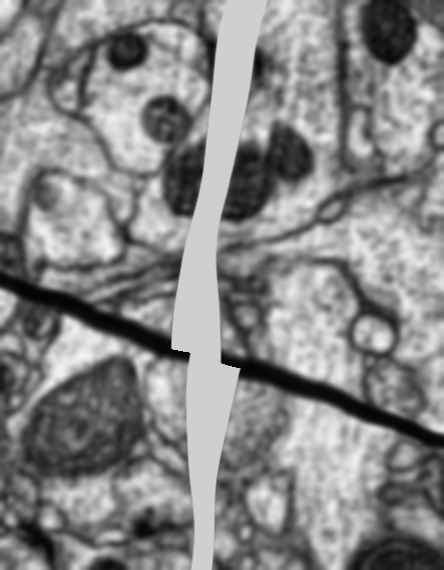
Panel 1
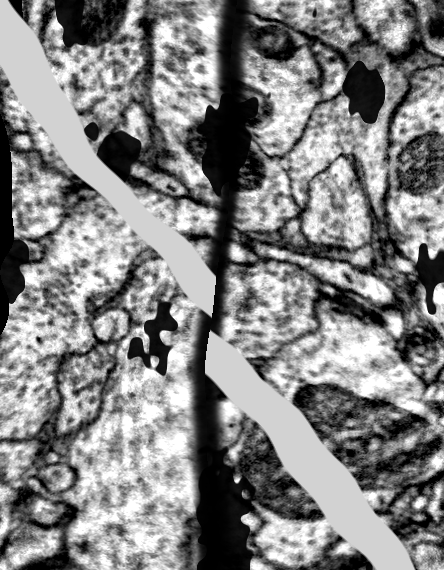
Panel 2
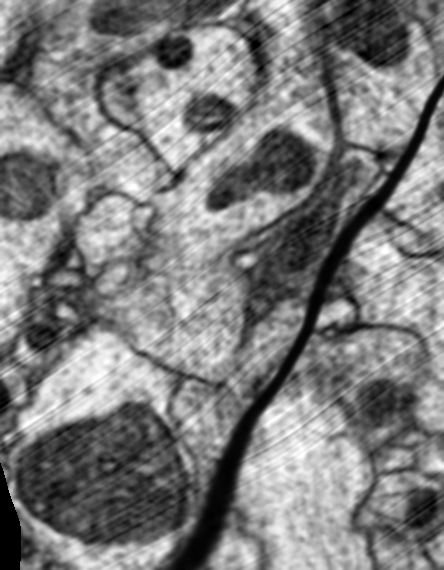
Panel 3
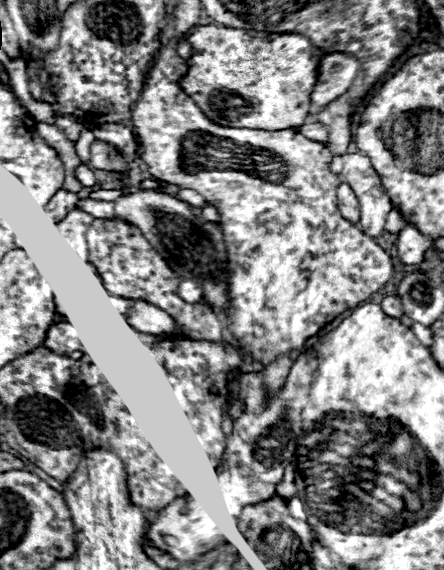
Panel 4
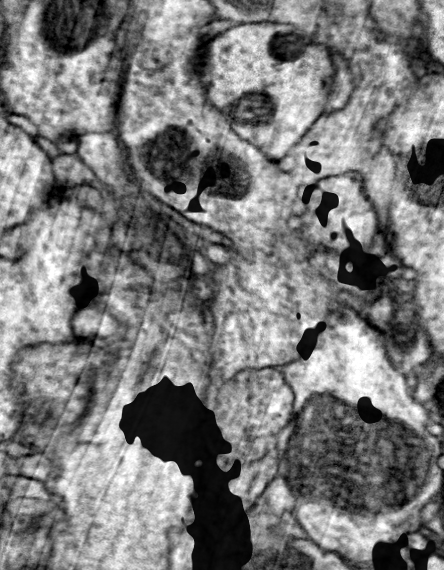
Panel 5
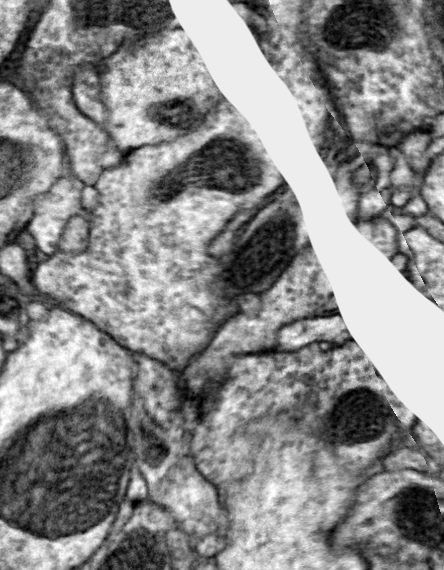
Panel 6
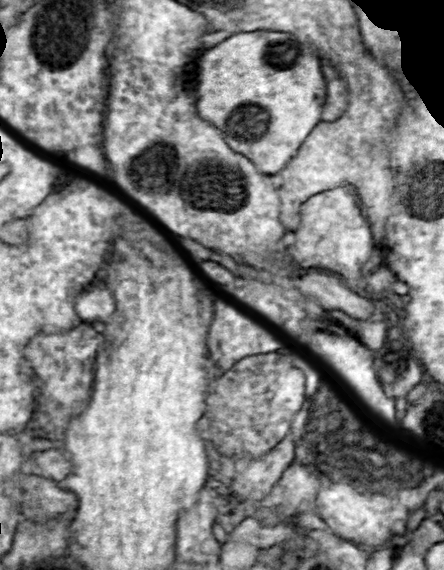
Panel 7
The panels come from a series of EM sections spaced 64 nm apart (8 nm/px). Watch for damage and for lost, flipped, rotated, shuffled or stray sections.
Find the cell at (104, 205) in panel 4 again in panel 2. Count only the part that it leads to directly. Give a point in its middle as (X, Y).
(140, 480)

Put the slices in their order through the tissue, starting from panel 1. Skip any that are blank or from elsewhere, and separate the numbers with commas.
1, 2, 7, 5, 3, 6, 4

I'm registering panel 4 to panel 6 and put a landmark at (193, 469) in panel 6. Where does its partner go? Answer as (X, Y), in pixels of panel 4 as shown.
(223, 464)

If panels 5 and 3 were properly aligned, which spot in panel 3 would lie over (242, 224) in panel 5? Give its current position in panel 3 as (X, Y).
(214, 235)

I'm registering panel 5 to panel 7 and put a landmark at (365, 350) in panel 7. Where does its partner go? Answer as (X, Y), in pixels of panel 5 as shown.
(374, 331)

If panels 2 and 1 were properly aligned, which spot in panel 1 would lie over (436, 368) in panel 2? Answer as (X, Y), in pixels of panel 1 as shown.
(27, 339)

